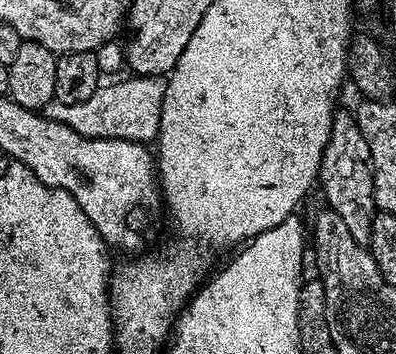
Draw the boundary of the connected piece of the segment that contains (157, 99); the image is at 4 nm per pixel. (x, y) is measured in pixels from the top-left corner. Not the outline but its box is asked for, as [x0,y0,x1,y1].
[43,75,166,144]

